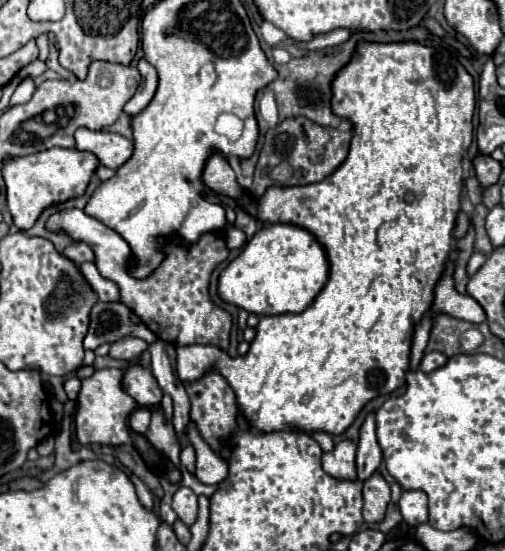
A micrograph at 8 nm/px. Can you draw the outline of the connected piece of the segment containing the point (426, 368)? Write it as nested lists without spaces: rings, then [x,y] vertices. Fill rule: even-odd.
[[[429,352],[429,354],[423,356],[419,368],[421,368],[425,374],[429,374],[429,372],[437,370],[439,366],[443,366],[445,362],[447,362],[447,356],[445,356],[443,352]]]

